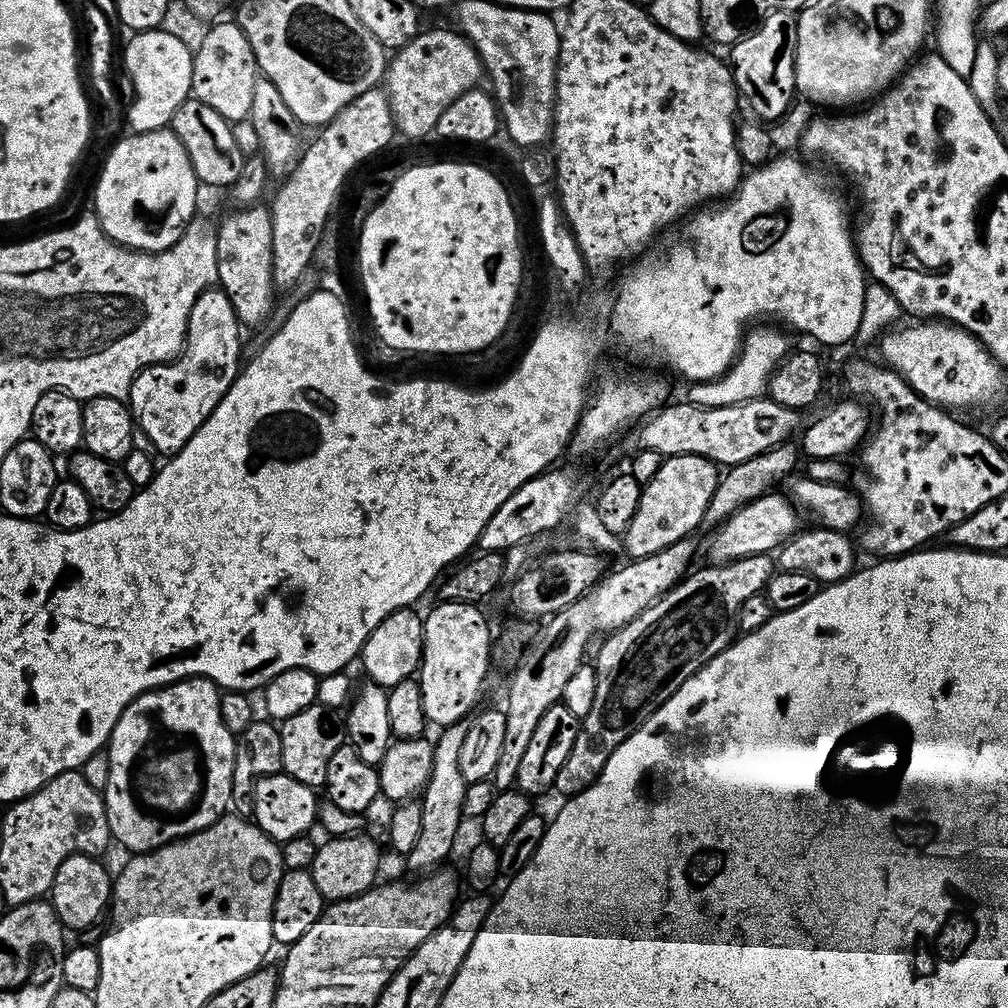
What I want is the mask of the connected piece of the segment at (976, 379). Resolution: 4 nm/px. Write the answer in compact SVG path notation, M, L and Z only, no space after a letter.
M924 318L905 328L888 330L879 337L880 352L884 355L883 363L898 373L923 400L929 400L945 410L956 408L980 408L988 404L1004 388L1005 369L989 354L987 348L976 336L957 324L949 324L939 318Z

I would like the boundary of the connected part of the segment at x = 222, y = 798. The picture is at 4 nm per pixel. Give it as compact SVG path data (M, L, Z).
M178 680L131 700L118 718L118 734L112 735L106 745L108 780L102 786L102 795L111 839L129 848L129 853L150 852L173 840L201 832L229 811L236 737L226 730L226 722L222 722L221 693L210 680Z

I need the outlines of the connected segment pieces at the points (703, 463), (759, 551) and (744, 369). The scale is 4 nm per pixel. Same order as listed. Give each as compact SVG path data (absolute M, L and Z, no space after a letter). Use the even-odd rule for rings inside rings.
M686 454L685 456L670 456L661 459L658 474L654 474L654 478L650 478L650 482L643 485L642 488L642 520L644 516L644 528L648 531L648 540L626 541L624 548L629 552L627 555L632 558L649 556L674 542L691 537L692 531L698 526L701 527L704 511L708 508L708 503L714 494L717 483L717 465L705 457Z
M776 490L769 491L749 504L743 504L736 513L729 516L715 529L712 541L708 544L708 556L713 565L726 564L741 556L762 556L780 548L784 541L798 531L796 525L797 505L787 495L779 496Z
M770 328L751 329L744 337L741 350L730 367L721 377L712 381L693 383L686 395L687 401L705 408L718 408L739 404L747 400L759 397L767 387L772 372L787 355L790 345L785 336Z

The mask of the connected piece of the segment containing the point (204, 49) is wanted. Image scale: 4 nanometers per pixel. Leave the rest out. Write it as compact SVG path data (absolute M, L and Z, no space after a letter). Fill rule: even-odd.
M228 18L228 20L221 19L219 22L221 24L216 24L212 29L209 30L208 33L205 34L204 37L200 40L200 45L195 45L194 51L192 53L192 91L191 95L198 102L206 102L206 106L211 106L213 110L218 110L218 114L222 114L222 118L226 118L227 120L247 120L251 114L251 102L253 101L254 95L254 86L258 77L258 69L256 67L256 59L254 58L254 50L250 46L250 42L246 38L246 34L242 29L240 29L240 25L236 23L235 19Z

